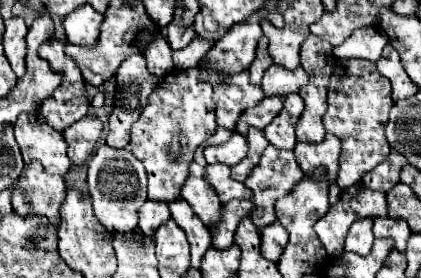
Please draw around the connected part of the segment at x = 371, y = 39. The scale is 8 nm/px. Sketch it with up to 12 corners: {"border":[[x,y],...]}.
{"border":[[356,29],[334,47],[338,59],[378,61],[389,43],[384,31]]}

